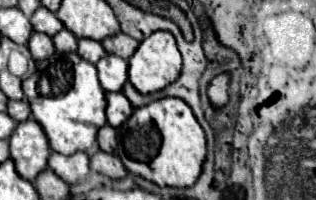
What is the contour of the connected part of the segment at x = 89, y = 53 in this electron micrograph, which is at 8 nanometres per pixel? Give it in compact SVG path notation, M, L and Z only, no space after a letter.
M80 39L78 41L78 55L90 63L96 63L100 57L106 55L106 51L102 49L100 41L94 39Z

